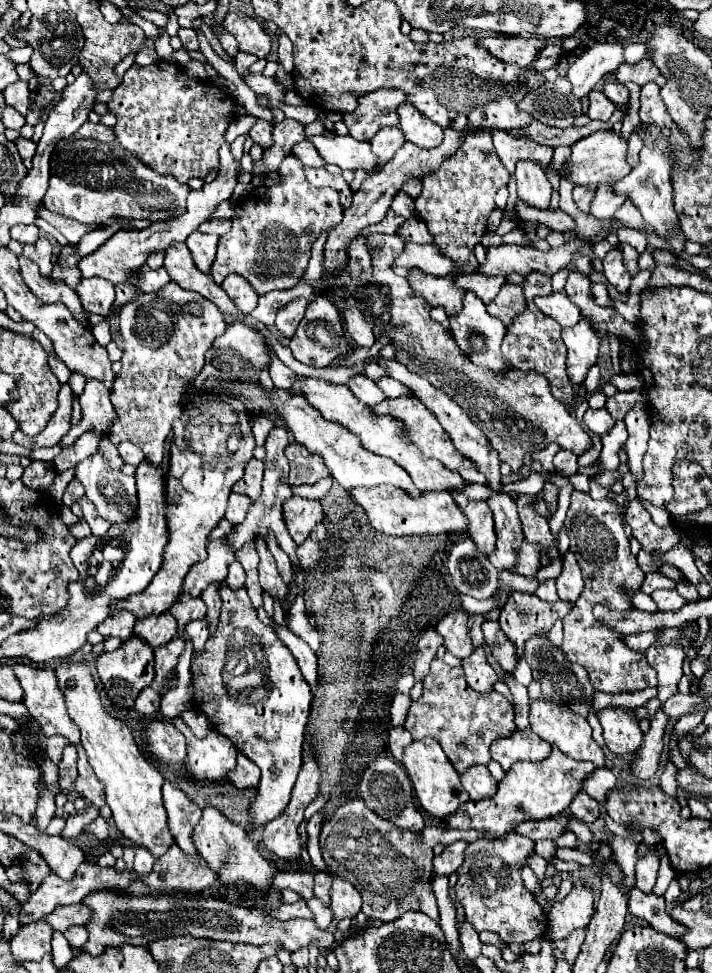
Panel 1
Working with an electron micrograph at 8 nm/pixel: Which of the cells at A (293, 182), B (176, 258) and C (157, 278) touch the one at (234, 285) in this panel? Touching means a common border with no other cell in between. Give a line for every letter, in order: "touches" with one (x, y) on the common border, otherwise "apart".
A: touches (243, 279)
B: touches (232, 302)
C: apart

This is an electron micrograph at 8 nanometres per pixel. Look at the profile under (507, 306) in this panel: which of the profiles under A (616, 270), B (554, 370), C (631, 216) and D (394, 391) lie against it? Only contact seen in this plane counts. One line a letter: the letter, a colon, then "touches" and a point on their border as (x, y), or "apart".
A: apart
B: touches (525, 306)
C: apart
D: apart

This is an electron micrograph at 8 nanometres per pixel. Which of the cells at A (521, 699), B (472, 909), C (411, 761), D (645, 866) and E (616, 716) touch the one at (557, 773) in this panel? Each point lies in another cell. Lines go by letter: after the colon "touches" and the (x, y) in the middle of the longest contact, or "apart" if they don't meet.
A: apart
B: touches (501, 836)
C: touches (457, 808)
D: apart
E: apart

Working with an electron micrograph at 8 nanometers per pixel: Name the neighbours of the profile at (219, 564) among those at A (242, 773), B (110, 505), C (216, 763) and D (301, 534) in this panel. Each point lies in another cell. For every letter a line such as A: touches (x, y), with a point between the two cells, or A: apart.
A: apart
B: apart
C: apart
D: apart

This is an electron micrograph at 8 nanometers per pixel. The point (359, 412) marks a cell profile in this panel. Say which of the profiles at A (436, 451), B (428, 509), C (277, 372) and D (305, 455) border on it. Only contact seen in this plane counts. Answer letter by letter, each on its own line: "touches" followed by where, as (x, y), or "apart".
A: touches (417, 444)
B: touches (436, 490)
C: touches (293, 382)
D: apart

